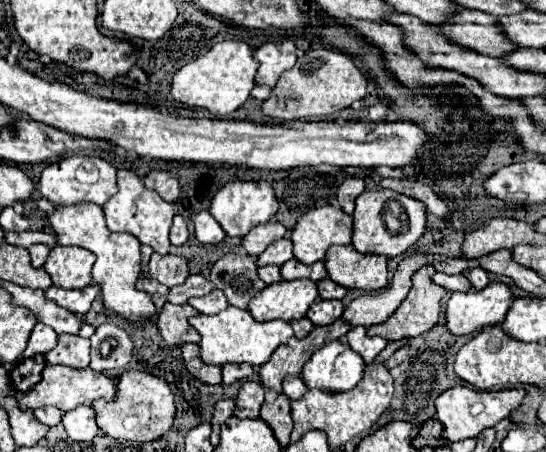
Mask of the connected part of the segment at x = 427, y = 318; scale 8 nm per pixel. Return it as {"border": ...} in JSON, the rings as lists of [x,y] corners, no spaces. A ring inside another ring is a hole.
{"border":[[[421,267],[415,275],[413,275],[413,287],[411,287],[411,293],[409,297],[403,301],[403,305],[387,319],[387,323],[383,325],[373,325],[367,329],[367,335],[369,337],[383,337],[387,341],[401,341],[401,339],[411,339],[411,337],[417,337],[425,331],[429,331],[435,323],[437,323],[437,317],[439,317],[439,307],[441,307],[441,297],[447,293],[443,287],[435,285],[431,281],[431,273],[433,269],[431,267]]]}

